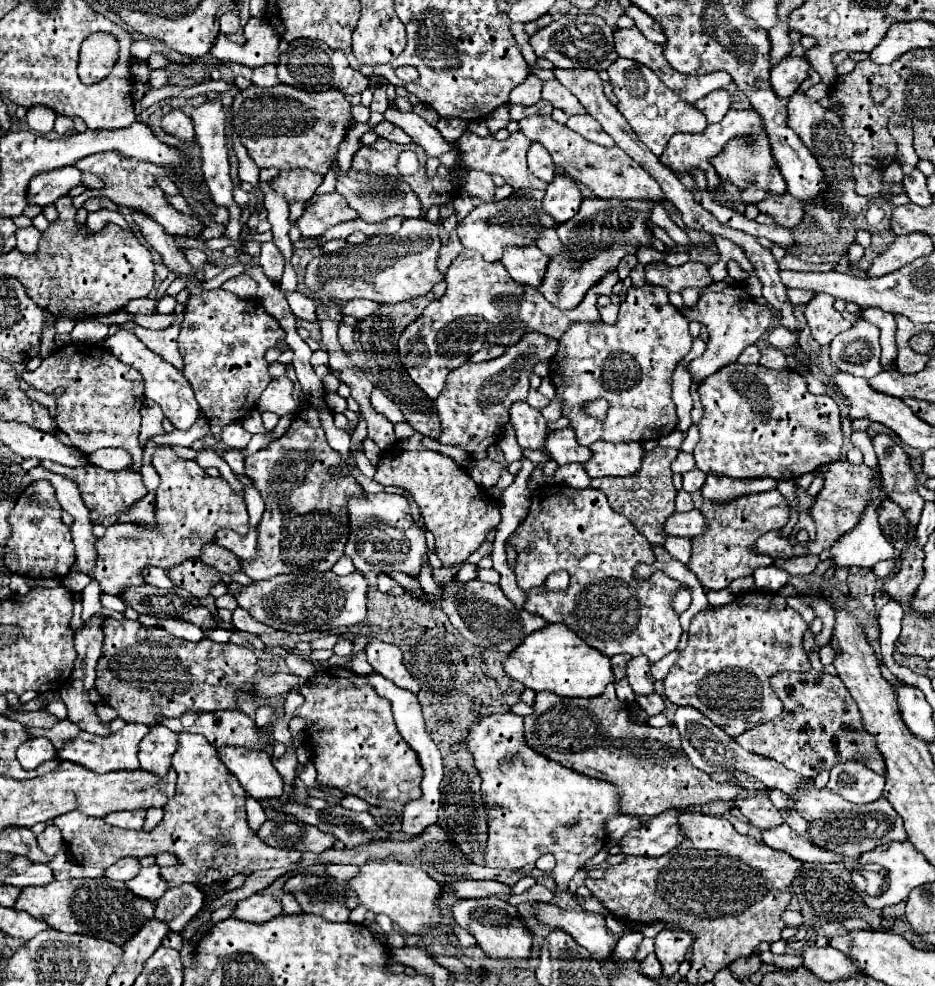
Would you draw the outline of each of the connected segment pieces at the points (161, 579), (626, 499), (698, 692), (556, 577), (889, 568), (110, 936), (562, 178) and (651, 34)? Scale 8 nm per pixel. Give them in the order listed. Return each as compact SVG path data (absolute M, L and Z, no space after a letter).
M152 567L152 569L144 569L144 579L146 583L150 585L156 585L156 587L162 587L162 589L174 589L176 583L166 575L164 569L160 567Z
M654 447L652 451L646 451L640 473L628 475L628 477L608 477L608 479L592 479L590 487L600 489L608 501L610 507L628 517L636 529L652 543L652 545L664 545L666 541L666 533L664 533L664 523L666 519L674 513L674 497L676 497L676 489L672 485L672 471L670 471L670 463L674 461L674 457L678 455L676 449L668 449L668 447Z
M748 591L738 595L732 603L700 611L688 631L688 645L680 653L678 661L672 665L668 677L664 679L664 693L674 705L690 705L702 711L712 723L720 725L732 737L768 723L782 713L782 703L770 689L770 675L776 671L810 671L810 659L802 645L808 623L796 613L784 597L770 591Z
M556 571L546 579L546 591L564 591L568 589L568 573L566 571Z
M880 561L880 563L876 563L876 565L872 567L876 579L886 579L888 575L894 573L894 569L896 569L896 563L894 563L894 561Z
M98 877L98 879L66 879L54 881L52 885L22 889L14 907L30 913L36 919L50 923L50 927L56 931L100 937L122 947L142 929L146 921L154 919L156 901L146 901L134 895L124 881Z
M554 173L554 179L548 183L548 189L544 195L544 209L558 223L564 223L578 213L582 199L584 197L582 197L580 189L570 175Z
M630 5L630 7L626 7L626 11L624 11L628 17L632 17L634 19L634 23L636 23L636 27L650 39L650 41L654 41L654 43L664 43L664 33L662 33L662 29L660 29L660 25L656 25L654 21L652 21L652 17L648 17L640 7L636 7L636 5Z

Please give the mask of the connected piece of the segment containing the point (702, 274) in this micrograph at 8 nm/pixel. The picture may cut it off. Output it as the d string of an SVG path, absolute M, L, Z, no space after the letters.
M664 261L646 265L646 283L664 287L666 291L682 291L688 287L702 289L712 283L708 275L708 267L704 263L688 261L680 267L666 265Z

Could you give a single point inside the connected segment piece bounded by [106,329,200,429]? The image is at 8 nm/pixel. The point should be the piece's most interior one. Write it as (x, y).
(165, 384)

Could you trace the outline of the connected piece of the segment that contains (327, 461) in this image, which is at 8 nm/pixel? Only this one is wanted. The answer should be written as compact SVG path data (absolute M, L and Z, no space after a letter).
M308 401L294 413L288 431L280 439L246 459L246 475L256 483L256 489L266 503L266 511L258 525L258 557L254 561L240 561L250 579L260 581L276 575L330 571L334 567L334 563L344 555L344 547L348 543L348 497L364 493L364 487L350 473L350 461L354 461L354 451L350 451L348 459L344 459L328 445L320 423L320 411Z

